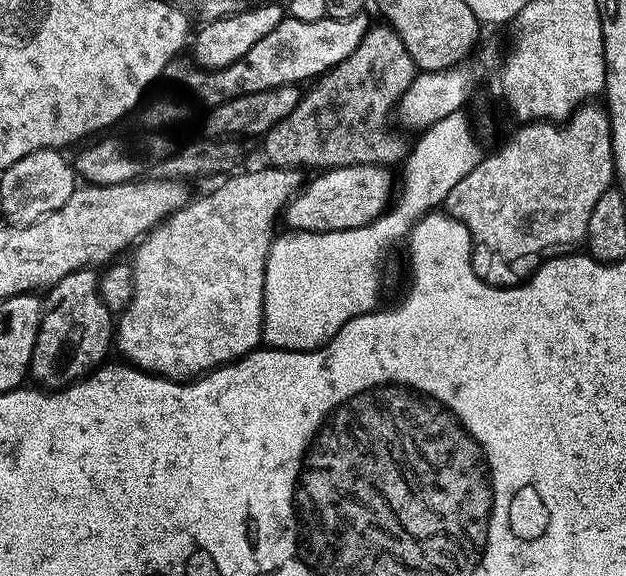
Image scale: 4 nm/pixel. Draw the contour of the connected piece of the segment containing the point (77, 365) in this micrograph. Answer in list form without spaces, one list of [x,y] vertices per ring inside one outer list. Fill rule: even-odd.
[[[89,266],[79,268],[66,278],[62,278],[57,284],[47,289],[42,300],[42,311],[40,314],[40,329],[37,341],[34,342],[32,363],[30,367],[31,379],[36,380],[37,385],[48,390],[59,390],[75,384],[77,380],[83,380],[91,376],[101,364],[109,359],[108,347],[114,344],[114,313],[102,302],[100,297],[100,281],[95,267]]]

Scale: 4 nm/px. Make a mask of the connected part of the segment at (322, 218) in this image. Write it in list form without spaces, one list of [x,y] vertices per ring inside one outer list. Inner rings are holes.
[[[355,164],[354,166],[346,166],[345,168],[330,168],[324,171],[321,171],[319,174],[313,175],[316,176],[312,181],[305,183],[301,187],[300,191],[292,197],[292,201],[288,203],[288,207],[284,209],[282,213],[283,223],[288,223],[287,227],[294,232],[333,232],[334,230],[354,230],[358,226],[366,226],[370,222],[374,222],[379,216],[384,215],[388,211],[390,205],[394,200],[394,184],[392,188],[392,176],[387,167],[378,165],[378,164]]]

